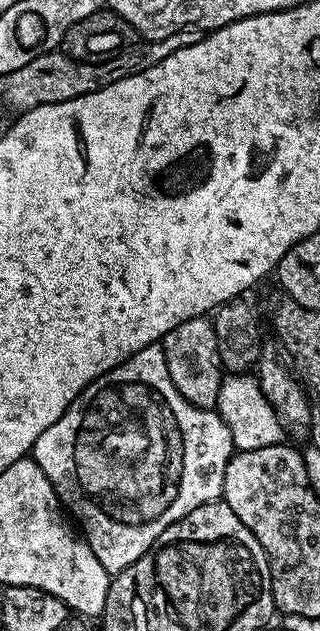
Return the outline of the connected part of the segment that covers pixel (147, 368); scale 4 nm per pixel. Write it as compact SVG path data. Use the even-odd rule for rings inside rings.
M154 345L147 349L139 349L139 353L135 353L130 359L123 361L103 377L96 379L91 385L87 385L87 389L83 389L79 393L79 397L69 405L69 408L63 413L63 417L59 417L59 421L55 421L55 425L51 425L47 429L43 429L43 433L39 433L39 441L35 441L31 457L37 462L39 469L47 475L47 481L51 481L58 499L61 500L62 508L75 520L91 553L95 553L95 557L99 557L99 565L103 565L103 569L107 569L110 573L116 573L127 569L135 561L139 561L139 557L143 557L143 553L147 553L151 549L151 545L155 545L159 533L163 533L163 529L167 529L167 525L187 517L187 513L191 513L191 509L199 509L199 505L212 503L222 498L221 490L227 461L234 453L231 433L217 411L213 409L204 411L200 407L191 405L181 396L179 389L175 389L175 385L171 381L171 373L167 373L164 346Z

